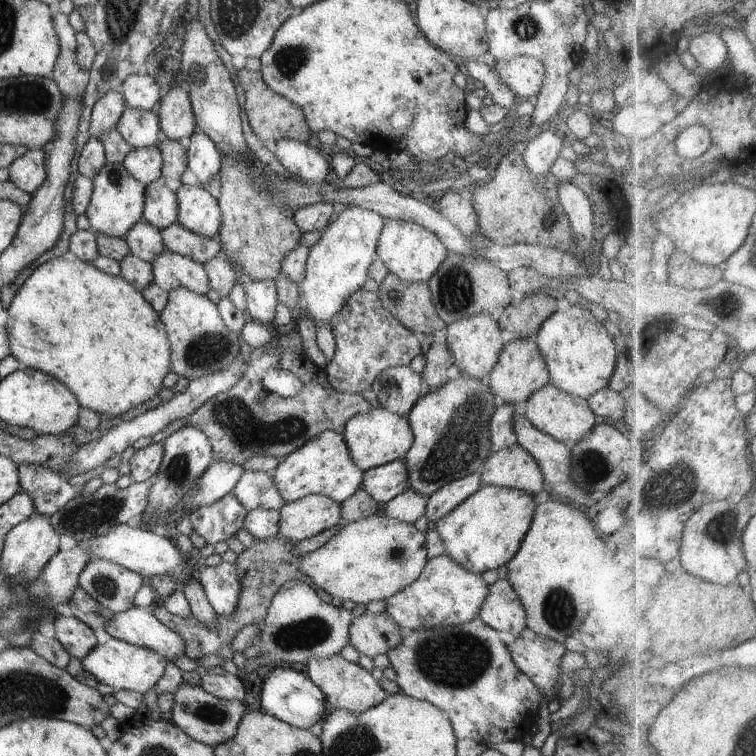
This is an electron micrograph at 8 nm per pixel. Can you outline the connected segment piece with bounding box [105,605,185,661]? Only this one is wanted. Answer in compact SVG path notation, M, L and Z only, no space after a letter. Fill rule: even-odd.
M132 606L112 613L105 628L111 638L152 650L172 661L184 653L184 640L166 628L149 610Z

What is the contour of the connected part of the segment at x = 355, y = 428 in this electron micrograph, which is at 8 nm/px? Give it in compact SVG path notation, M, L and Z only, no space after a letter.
M376 406L365 414L354 415L345 424L343 432L345 443L350 451L352 460L363 471L376 468L403 459L413 443L413 432L405 416L390 412L385 408Z

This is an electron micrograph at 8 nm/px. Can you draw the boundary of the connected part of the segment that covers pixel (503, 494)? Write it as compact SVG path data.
M483 485L463 500L450 514L435 522L436 531L446 544L446 555L462 568L476 574L506 564L520 548L536 510L534 495L516 488Z

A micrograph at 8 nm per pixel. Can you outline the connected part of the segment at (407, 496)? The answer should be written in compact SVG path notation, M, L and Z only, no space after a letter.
M410 487L386 503L384 514L388 518L414 524L420 517L425 516L426 505L427 497Z

